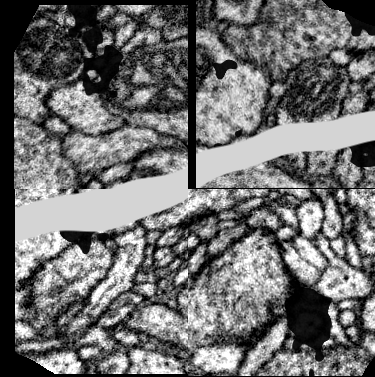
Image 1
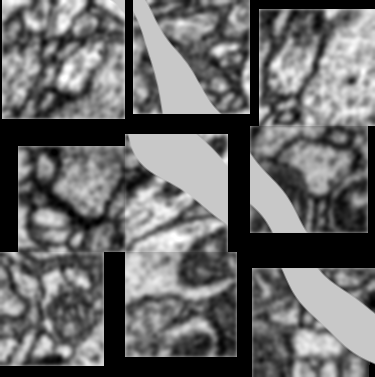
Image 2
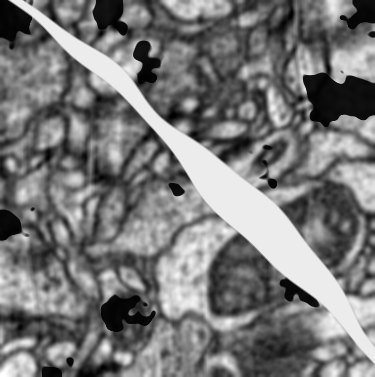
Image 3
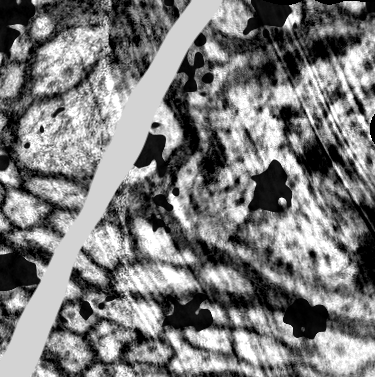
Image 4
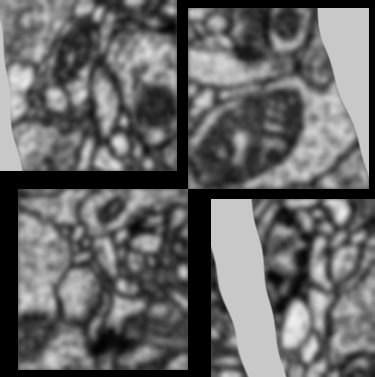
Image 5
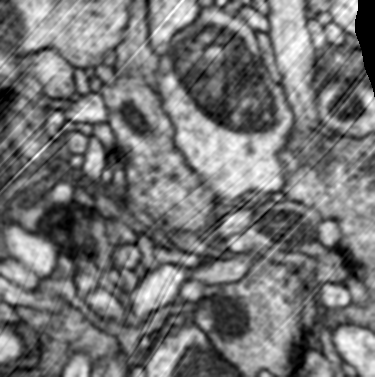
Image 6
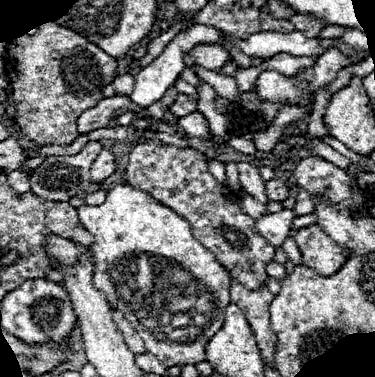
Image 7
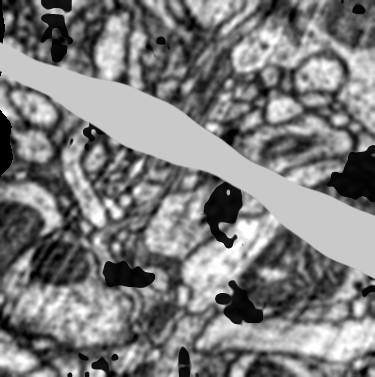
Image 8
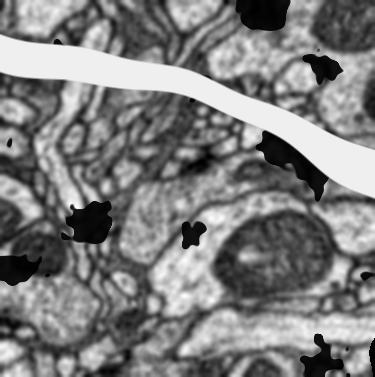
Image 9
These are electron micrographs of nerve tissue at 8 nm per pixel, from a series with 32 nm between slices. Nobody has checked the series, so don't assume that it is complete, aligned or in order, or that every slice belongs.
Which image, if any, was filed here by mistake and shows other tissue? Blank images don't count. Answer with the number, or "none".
4

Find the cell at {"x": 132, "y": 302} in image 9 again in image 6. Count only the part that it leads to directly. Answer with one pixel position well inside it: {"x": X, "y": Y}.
{"x": 285, "y": 225}

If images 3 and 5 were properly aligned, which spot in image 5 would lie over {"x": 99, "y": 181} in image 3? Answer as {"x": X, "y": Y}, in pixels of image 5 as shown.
{"x": 295, "y": 207}

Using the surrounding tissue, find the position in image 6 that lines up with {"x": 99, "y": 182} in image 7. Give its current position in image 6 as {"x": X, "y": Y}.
{"x": 245, "y": 210}

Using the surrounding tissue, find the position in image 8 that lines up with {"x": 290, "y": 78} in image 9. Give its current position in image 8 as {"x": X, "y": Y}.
{"x": 310, "y": 74}

